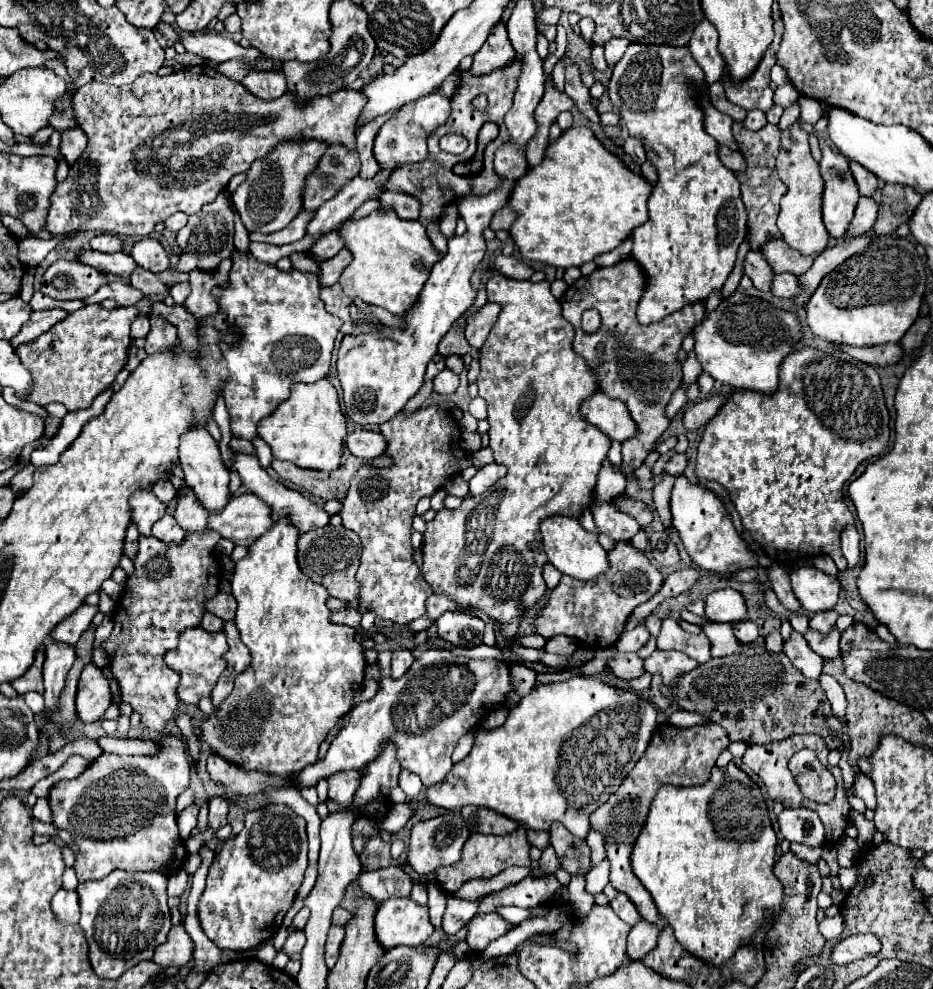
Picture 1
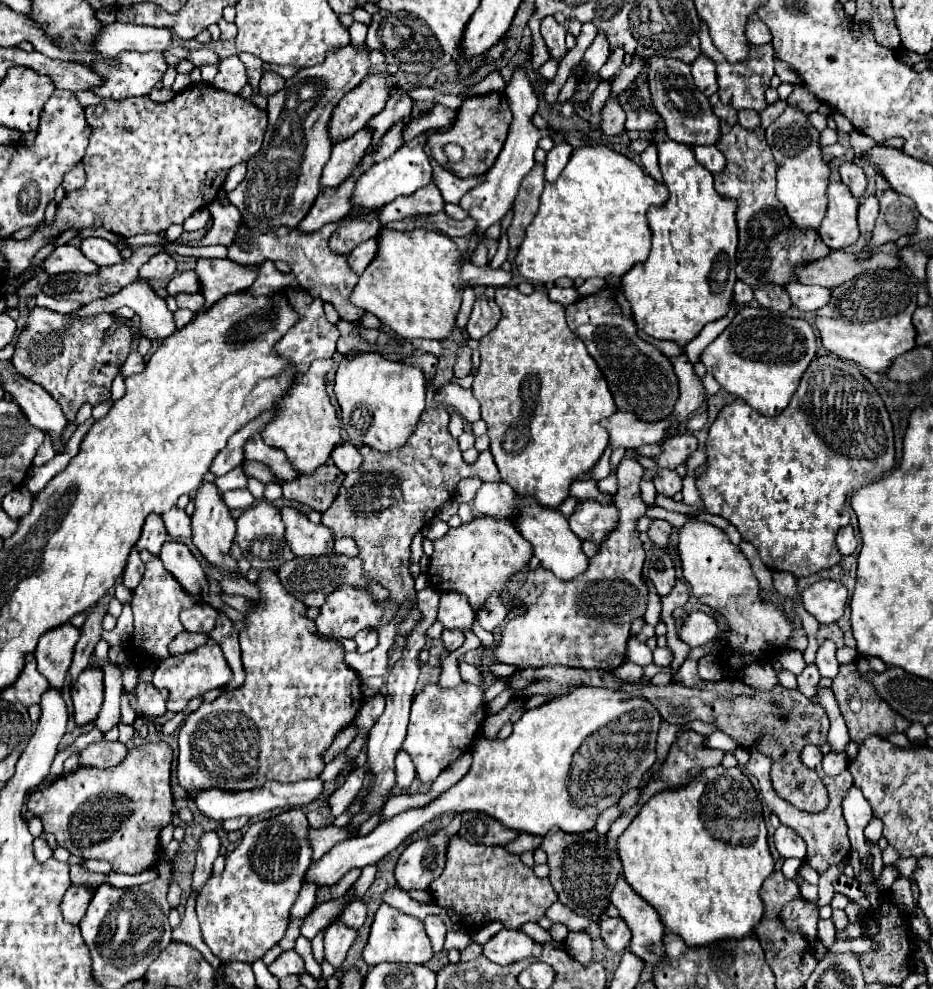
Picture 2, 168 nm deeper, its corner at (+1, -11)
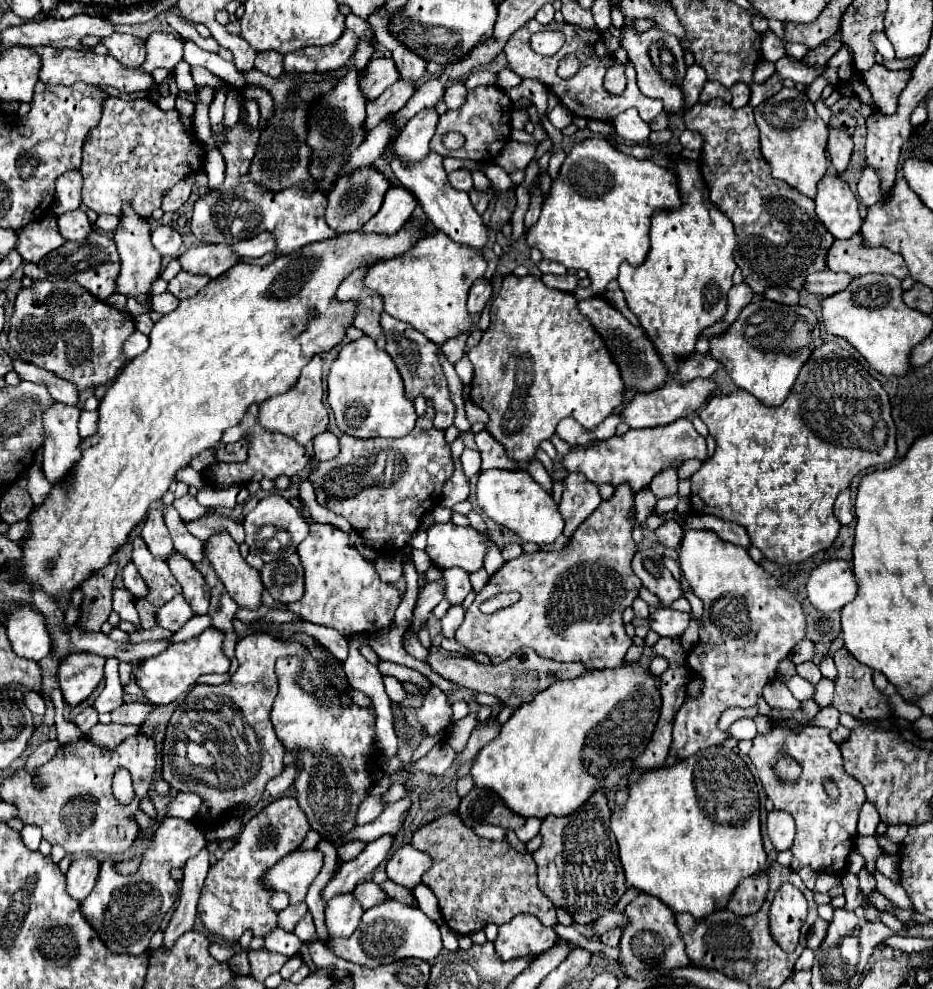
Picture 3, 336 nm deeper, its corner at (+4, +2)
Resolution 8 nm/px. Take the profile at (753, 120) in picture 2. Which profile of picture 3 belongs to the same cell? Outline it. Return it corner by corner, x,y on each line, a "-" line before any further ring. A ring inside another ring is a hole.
740,83
740,85
736,85
736,87
732,87
732,107
736,107
736,109
740,109
740,107
744,107
744,105
748,105
748,101
750,101
750,87
746,85
746,83

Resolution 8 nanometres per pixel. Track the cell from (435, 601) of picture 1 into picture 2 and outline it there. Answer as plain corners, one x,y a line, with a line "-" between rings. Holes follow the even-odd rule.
443,592
437,620
449,630
471,628
473,608
467,604
467,596
459,596
459,592

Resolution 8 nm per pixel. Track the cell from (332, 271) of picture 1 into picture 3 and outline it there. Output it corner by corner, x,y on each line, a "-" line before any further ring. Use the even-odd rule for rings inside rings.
392,187
386,193
380,211
368,223
364,223
362,233
394,235
410,219
414,207
416,207
416,199
412,199
412,193
408,189

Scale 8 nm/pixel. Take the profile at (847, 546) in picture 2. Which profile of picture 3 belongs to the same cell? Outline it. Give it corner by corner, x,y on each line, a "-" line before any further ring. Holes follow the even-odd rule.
842,491
836,499
836,505
834,505
834,515
836,519
840,521
840,525
850,525
854,515
852,515
852,509
850,509
850,491

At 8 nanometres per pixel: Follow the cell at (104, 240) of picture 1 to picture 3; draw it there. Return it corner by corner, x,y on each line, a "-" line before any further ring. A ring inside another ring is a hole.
76,209
76,211
68,211
62,217
58,217
58,227
60,233
68,239
68,241
86,241
90,237
90,233
94,231
92,221
86,217
84,211

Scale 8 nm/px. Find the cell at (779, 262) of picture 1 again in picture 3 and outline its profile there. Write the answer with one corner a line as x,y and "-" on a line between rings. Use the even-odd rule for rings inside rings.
856,233
850,239
836,239
826,255
830,271
844,271
852,277
866,273
890,273
898,279
908,275
904,259
886,247
868,247
864,237

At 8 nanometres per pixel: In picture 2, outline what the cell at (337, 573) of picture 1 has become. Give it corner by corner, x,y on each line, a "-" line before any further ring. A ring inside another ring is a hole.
333,554
333,556
319,556
319,558
293,558
291,562
283,564
279,570
277,570
277,576
283,584
283,588
287,588
287,592
291,592
297,600
303,600
303,604
307,604
309,608
311,606
321,606
325,602
325,596
329,592
333,592
339,584
351,584
351,586
357,586
357,584
371,584
371,592
375,592
375,598
379,602
385,602
389,598
389,592
387,588
383,588
381,584
375,584
371,580
363,580
363,566
361,566
361,560
359,558
349,558
345,554

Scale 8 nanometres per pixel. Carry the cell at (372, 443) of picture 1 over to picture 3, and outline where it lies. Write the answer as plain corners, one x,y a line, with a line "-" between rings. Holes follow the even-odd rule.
324,431
322,435
314,439
314,457
316,459
328,461
328,459
334,459
338,453
340,453
340,439
334,433

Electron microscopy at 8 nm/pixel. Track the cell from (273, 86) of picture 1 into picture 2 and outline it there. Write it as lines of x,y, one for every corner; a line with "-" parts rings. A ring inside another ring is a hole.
267,70
261,78
261,84
259,84
259,92
261,96
271,96
271,94
277,94
281,88
285,86
285,80
273,72
273,70

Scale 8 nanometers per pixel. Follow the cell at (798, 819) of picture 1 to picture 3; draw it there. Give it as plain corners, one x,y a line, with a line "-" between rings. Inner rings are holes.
770,811
768,813
768,837
772,841
772,845
776,847
776,851
788,851
794,843
796,837
796,823
792,819
792,815
784,813
784,811

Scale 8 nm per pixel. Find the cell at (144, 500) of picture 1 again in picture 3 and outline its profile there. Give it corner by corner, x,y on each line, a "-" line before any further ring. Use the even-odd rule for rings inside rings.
150,509
148,517
144,521
144,527
142,527
142,539
146,541
150,553
160,559
166,559
168,553
174,549
166,523
164,523
162,509

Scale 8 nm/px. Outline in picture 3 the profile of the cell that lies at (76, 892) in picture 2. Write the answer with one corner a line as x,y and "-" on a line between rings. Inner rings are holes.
74,857
66,873
66,891
72,899
82,901
94,887
100,863
94,857

